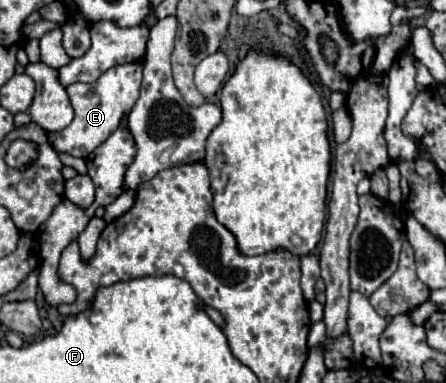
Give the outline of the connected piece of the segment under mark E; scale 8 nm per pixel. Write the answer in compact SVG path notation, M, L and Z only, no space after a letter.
M141 62L123 64L123 66L115 66L115 68L107 70L99 80L95 80L91 84L77 82L77 84L67 86L67 94L71 98L75 118L67 128L49 134L51 146L57 152L87 158L101 142L107 140L107 136L119 126L123 114L129 112L133 108L133 104L137 102L139 88L141 88L141 70L143 70Z

